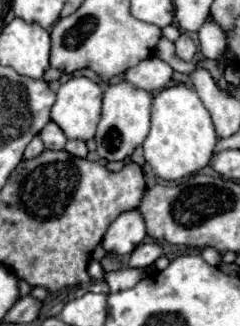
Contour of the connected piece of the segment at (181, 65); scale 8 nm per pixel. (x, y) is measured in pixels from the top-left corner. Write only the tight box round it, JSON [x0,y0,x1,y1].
[155,37,195,75]

